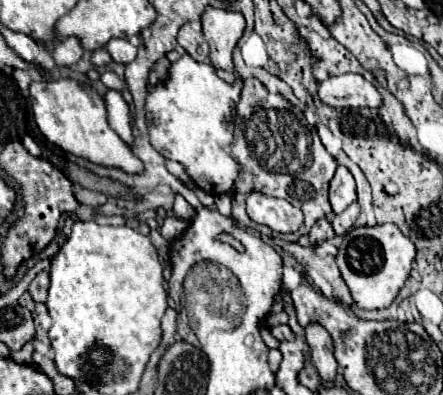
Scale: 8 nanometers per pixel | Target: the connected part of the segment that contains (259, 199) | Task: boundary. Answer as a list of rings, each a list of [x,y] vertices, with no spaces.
[[[260,192],[253,193],[247,199],[246,212],[252,222],[268,226],[270,230],[280,234],[296,232],[304,222],[304,216],[300,214],[300,210],[294,208],[290,202],[266,197]]]

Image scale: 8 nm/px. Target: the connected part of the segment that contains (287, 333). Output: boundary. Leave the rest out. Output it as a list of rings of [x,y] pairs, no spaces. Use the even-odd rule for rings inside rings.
[[[278,324],[278,326],[270,326],[270,334],[276,338],[276,340],[294,340],[294,334],[290,330],[290,326],[284,326],[284,324]]]

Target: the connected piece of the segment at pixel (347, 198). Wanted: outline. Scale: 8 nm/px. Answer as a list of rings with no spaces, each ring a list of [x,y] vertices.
[[[338,166],[336,174],[334,174],[332,182],[330,182],[330,204],[332,204],[334,214],[340,214],[352,202],[356,202],[356,184],[354,184],[354,178],[348,172],[348,168]]]

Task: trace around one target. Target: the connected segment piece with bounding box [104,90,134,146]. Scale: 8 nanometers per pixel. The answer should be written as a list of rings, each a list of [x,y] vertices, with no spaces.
[[[108,90],[106,92],[106,110],[108,110],[108,122],[114,128],[114,132],[118,132],[118,136],[132,146],[134,144],[134,136],[130,130],[130,110],[128,104],[124,102],[122,94],[116,90]]]

